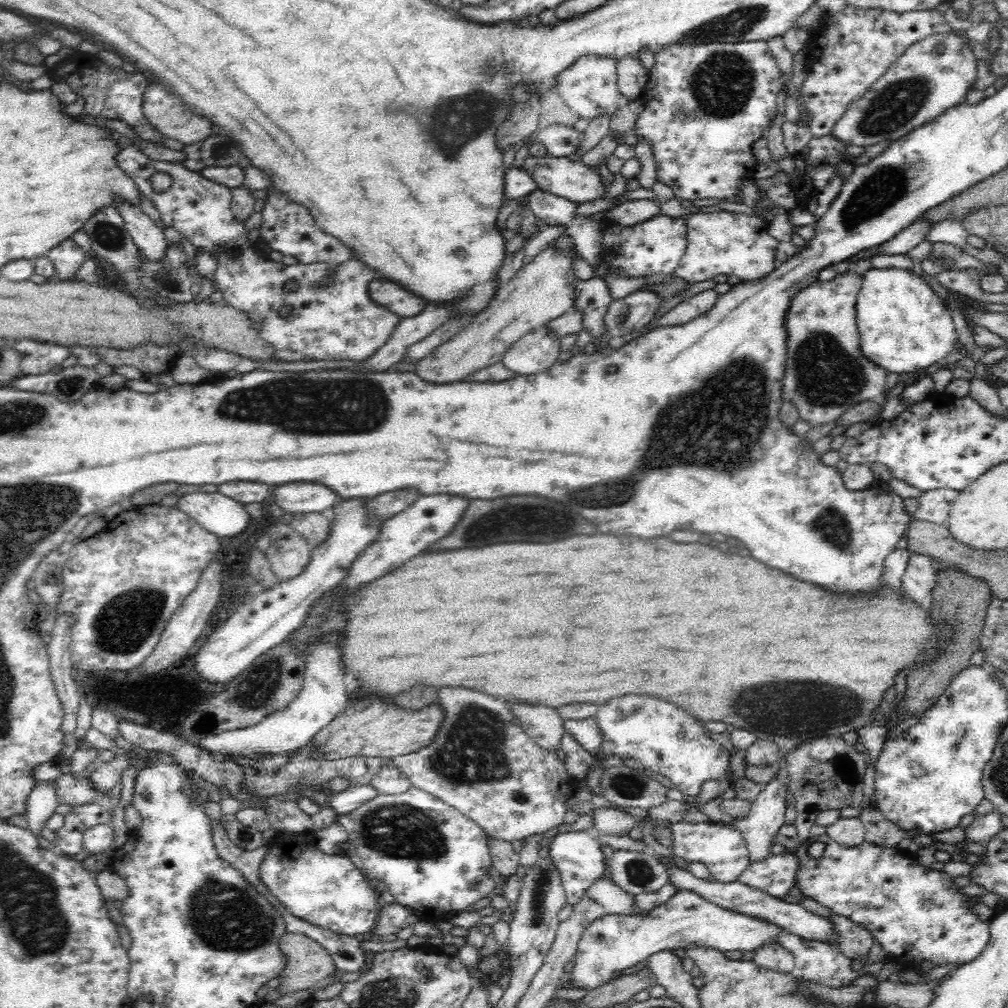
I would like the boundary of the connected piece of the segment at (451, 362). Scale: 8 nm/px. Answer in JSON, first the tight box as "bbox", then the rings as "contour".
{"bbox":[415,246,574,382],"contour":[[[553,246],[546,248],[512,280],[498,287],[493,299],[464,330],[416,363],[415,373],[426,382],[462,381],[468,374],[496,364],[522,336],[574,307],[573,264],[566,253],[554,250]]]}

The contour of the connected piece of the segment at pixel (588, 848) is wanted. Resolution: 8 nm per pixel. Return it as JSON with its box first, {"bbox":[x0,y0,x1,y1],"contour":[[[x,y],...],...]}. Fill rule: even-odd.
{"bbox":[549,832,606,905],"contour":[[[564,832],[564,834],[556,833],[552,836],[549,846],[550,861],[558,869],[562,888],[565,890],[565,898],[567,902],[574,905],[584,894],[596,878],[603,876],[602,872],[606,870],[604,864],[604,854],[600,849],[600,844],[596,843],[587,832]]]}

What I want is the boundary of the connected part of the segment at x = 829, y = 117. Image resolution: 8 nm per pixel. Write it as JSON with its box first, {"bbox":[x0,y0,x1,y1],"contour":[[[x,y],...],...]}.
{"bbox":[801,3,993,137],"contour":[[[941,3],[934,10],[895,13],[846,5],[833,16],[824,14],[820,30],[807,42],[808,74],[801,87],[803,102],[811,115],[809,129],[812,137],[830,135],[848,105],[860,98],[915,42],[940,33],[956,34],[979,43],[987,40],[987,34],[993,27],[991,22],[985,21],[966,30],[955,29],[942,15],[951,7],[952,4]]]}

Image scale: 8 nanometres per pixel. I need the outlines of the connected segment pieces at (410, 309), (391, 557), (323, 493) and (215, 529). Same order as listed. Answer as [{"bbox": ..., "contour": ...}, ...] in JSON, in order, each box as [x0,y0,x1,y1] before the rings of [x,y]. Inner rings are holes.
[{"bbox":[369,277,426,317],"contour":[[[377,277],[370,282],[369,295],[370,298],[374,298],[374,302],[386,306],[399,317],[416,316],[426,308],[426,302],[422,298],[404,290],[396,282],[388,282],[384,278]]]},{"bbox":[343,494,469,592],"contour":[[[456,494],[422,495],[414,504],[401,513],[386,519],[381,526],[381,533],[353,562],[349,573],[343,579],[350,592],[354,592],[360,584],[366,584],[374,578],[382,578],[390,570],[396,570],[406,560],[422,554],[430,544],[448,536],[456,528],[469,507],[469,499]]]},{"bbox":[274,482,340,514],"contour":[[[294,482],[278,486],[274,490],[274,500],[286,513],[310,514],[333,508],[340,499],[326,486]]]},{"bbox":[175,492,253,538],"contour":[[[218,492],[185,494],[178,497],[175,506],[192,517],[205,531],[220,538],[236,536],[253,522],[243,504]]]}]

